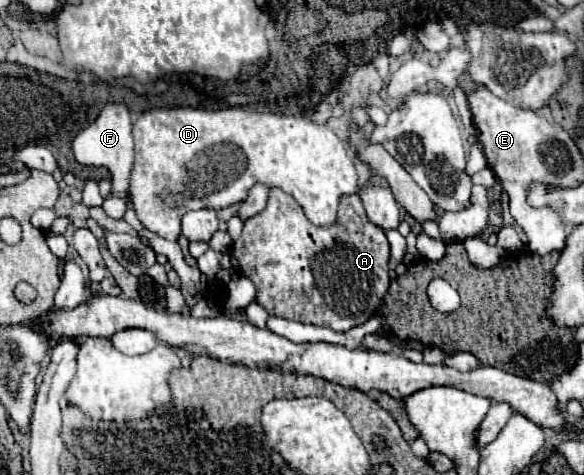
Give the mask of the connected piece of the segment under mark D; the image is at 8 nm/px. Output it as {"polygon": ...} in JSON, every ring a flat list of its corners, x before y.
{"polygon":[[153,108,147,110,139,116,139,120,133,124,133,138,135,138,135,164,131,170,131,202,133,208,137,212,139,222,149,230,155,232,157,236,175,242,181,234,181,218,185,212,191,210,201,210,201,208,211,208,211,210,221,210,233,204,239,204,245,200,245,196,249,194,249,190,255,184,265,184,267,188,281,188,283,192,291,194,299,206,305,210,307,218,317,224,317,226,329,226,333,224,335,216,337,216,337,208,341,198,345,196,353,196,359,192,357,188,357,172,355,172,355,164,353,158,347,154,345,144,339,140,337,134,333,134,327,126,317,126,313,122,307,122,305,118,299,116,283,116,283,114,265,114,265,112,253,112,253,110,243,110,243,108,225,108,225,110,201,110,201,108]]}

